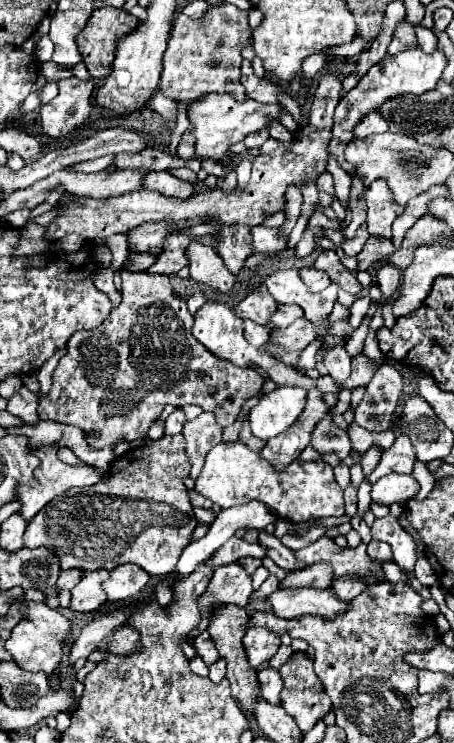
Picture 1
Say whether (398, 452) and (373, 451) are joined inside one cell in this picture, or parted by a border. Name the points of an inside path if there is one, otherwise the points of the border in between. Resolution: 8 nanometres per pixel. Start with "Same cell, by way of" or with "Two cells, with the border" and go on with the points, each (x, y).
Two cells, with the border (366, 474), (371, 473), (371, 471), (375, 468), (375, 465), (378, 465), (378, 462), (381, 460), (383, 454), (383, 450)

